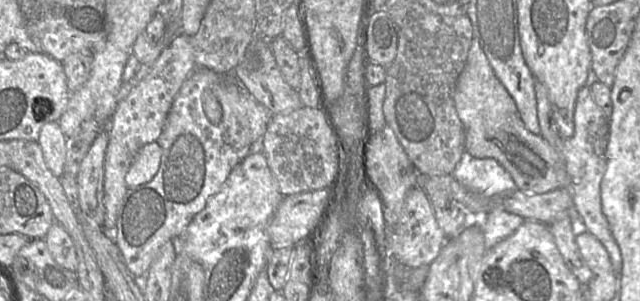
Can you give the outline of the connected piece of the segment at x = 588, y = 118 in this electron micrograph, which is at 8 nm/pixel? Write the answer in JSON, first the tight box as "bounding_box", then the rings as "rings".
{"bounding_box":[562,85,622,275],"rings":[[[584,85],[579,89],[575,103],[574,133],[571,137],[563,139],[562,154],[569,178],[577,227],[581,225],[583,229],[600,241],[609,255],[614,271],[618,275],[622,266],[621,253],[602,212],[600,197],[600,184],[606,166],[608,137],[609,119],[595,103],[590,87]]]}

